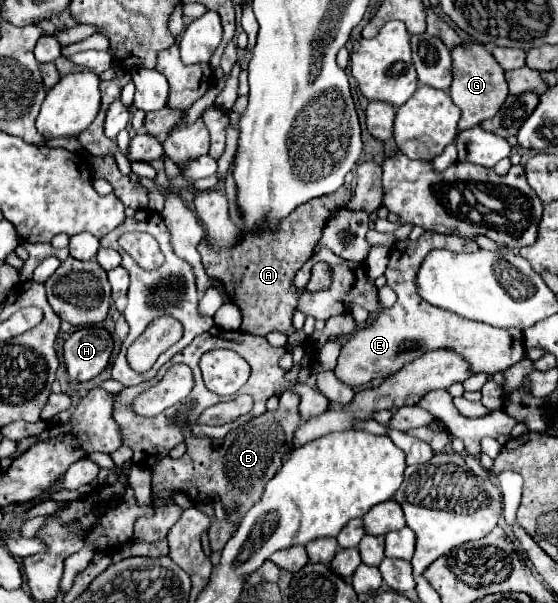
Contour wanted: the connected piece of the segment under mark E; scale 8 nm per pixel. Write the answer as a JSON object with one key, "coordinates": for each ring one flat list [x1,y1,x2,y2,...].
{"coordinates":[[432,230,424,232,416,242,412,240,396,242,392,246,390,262,386,268,386,280,388,280,388,286,398,294,398,300,392,308,380,310,378,316,366,328,356,330,354,336,342,346,338,364,334,368,334,374,338,376,340,382,356,388,356,386,370,384,374,378,388,378,390,374,398,372,406,362,434,348,452,348,454,352,462,354,470,362,474,372,484,372,484,374,506,370,524,358,522,334,514,332,514,338,512,338,512,332,506,328,494,328,490,324,466,320,458,314,452,314,448,310,428,304,416,294,416,286,414,286,416,272,424,256,434,248,448,248,452,252,478,250,474,240,460,238,456,234,438,234]]}

